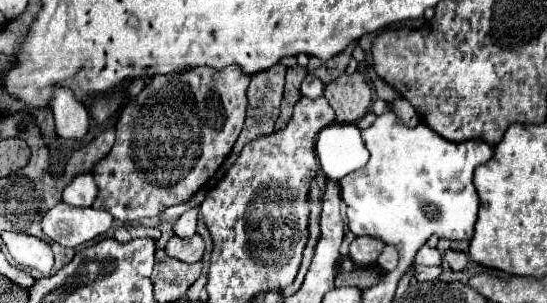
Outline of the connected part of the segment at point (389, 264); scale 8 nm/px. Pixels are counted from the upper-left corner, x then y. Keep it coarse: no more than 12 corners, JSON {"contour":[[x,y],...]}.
{"contour":[[386,245],[380,253],[378,265],[384,271],[394,271],[398,267],[398,251]]}

